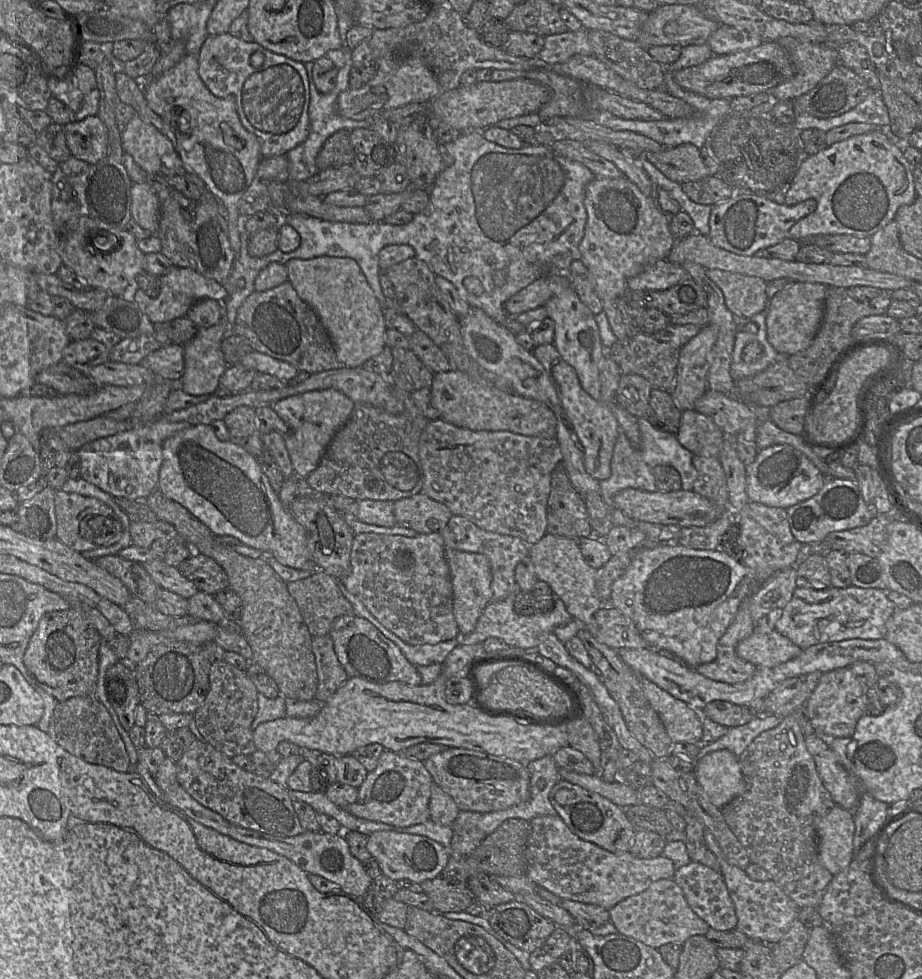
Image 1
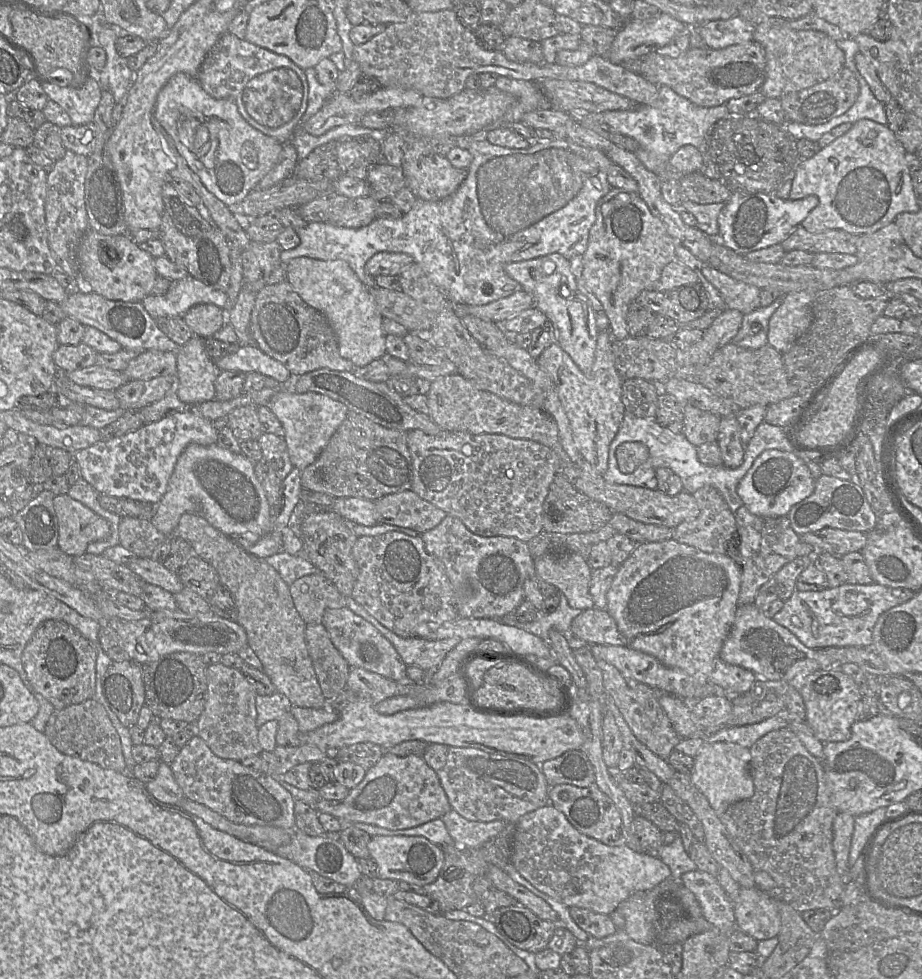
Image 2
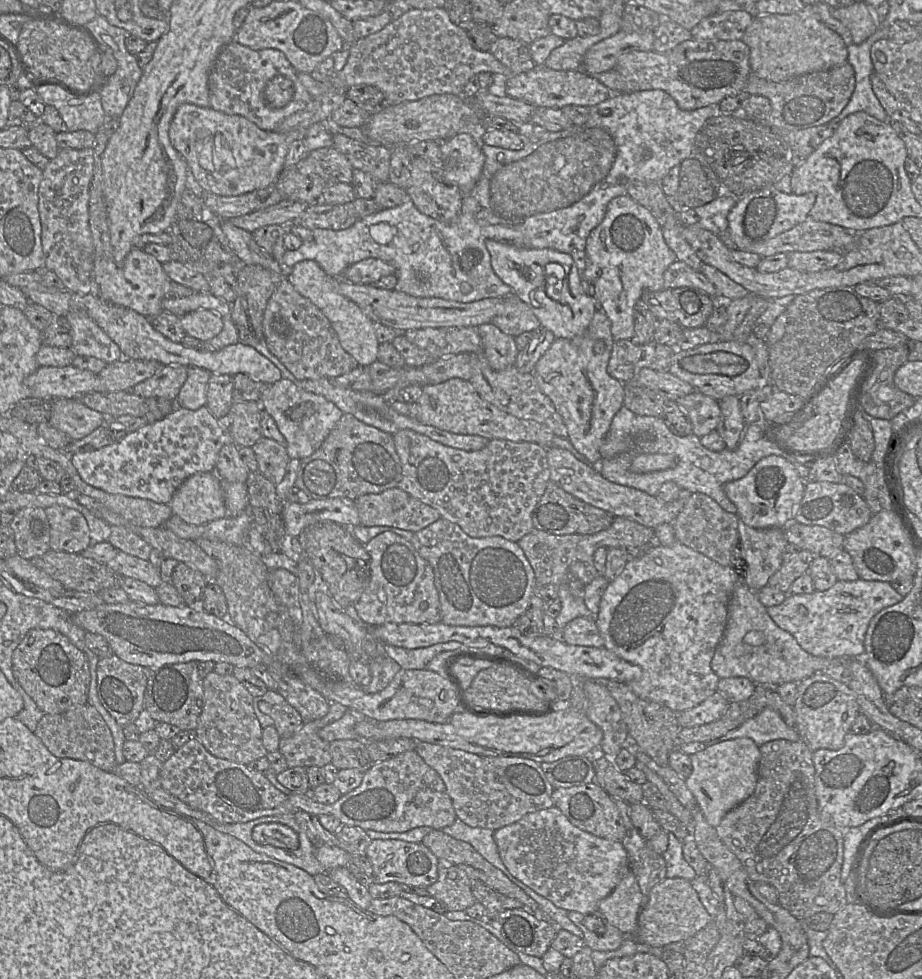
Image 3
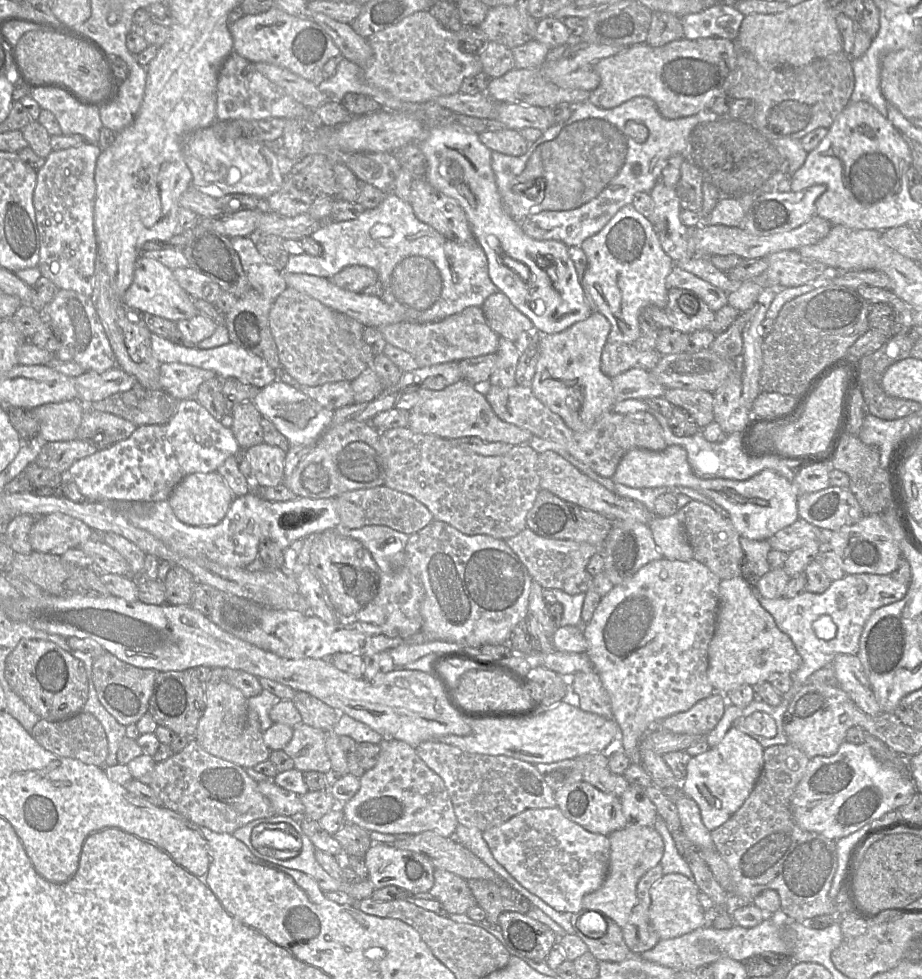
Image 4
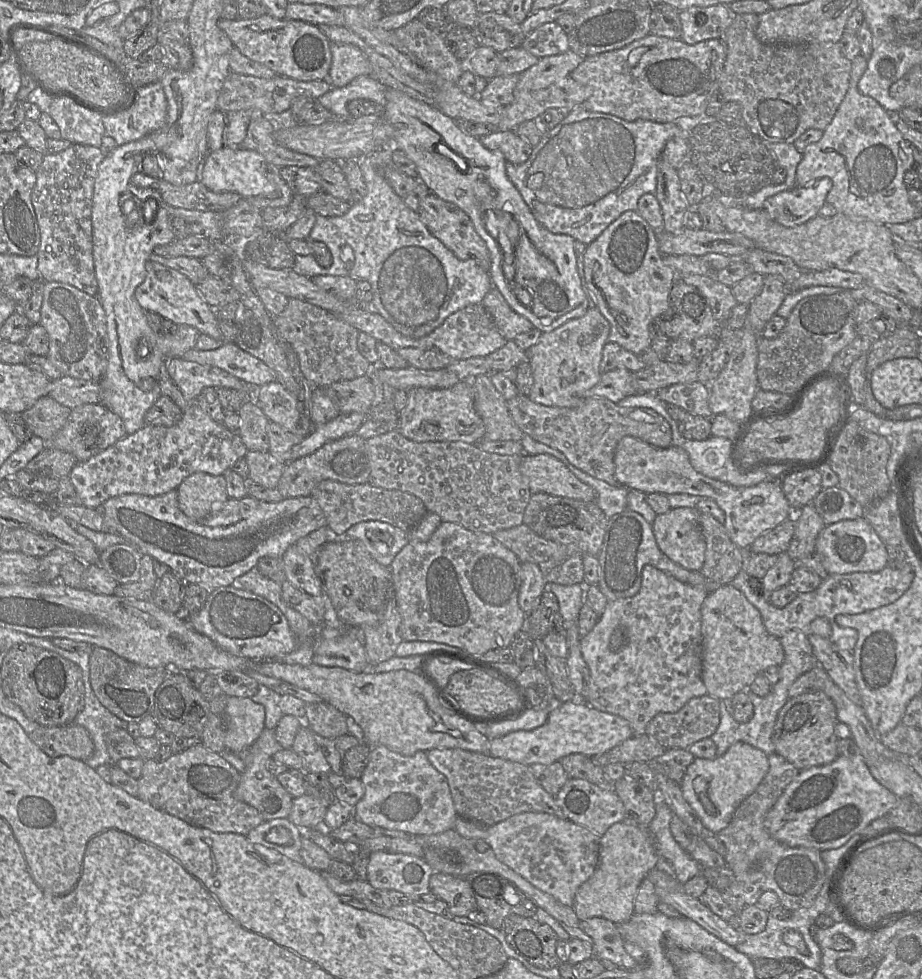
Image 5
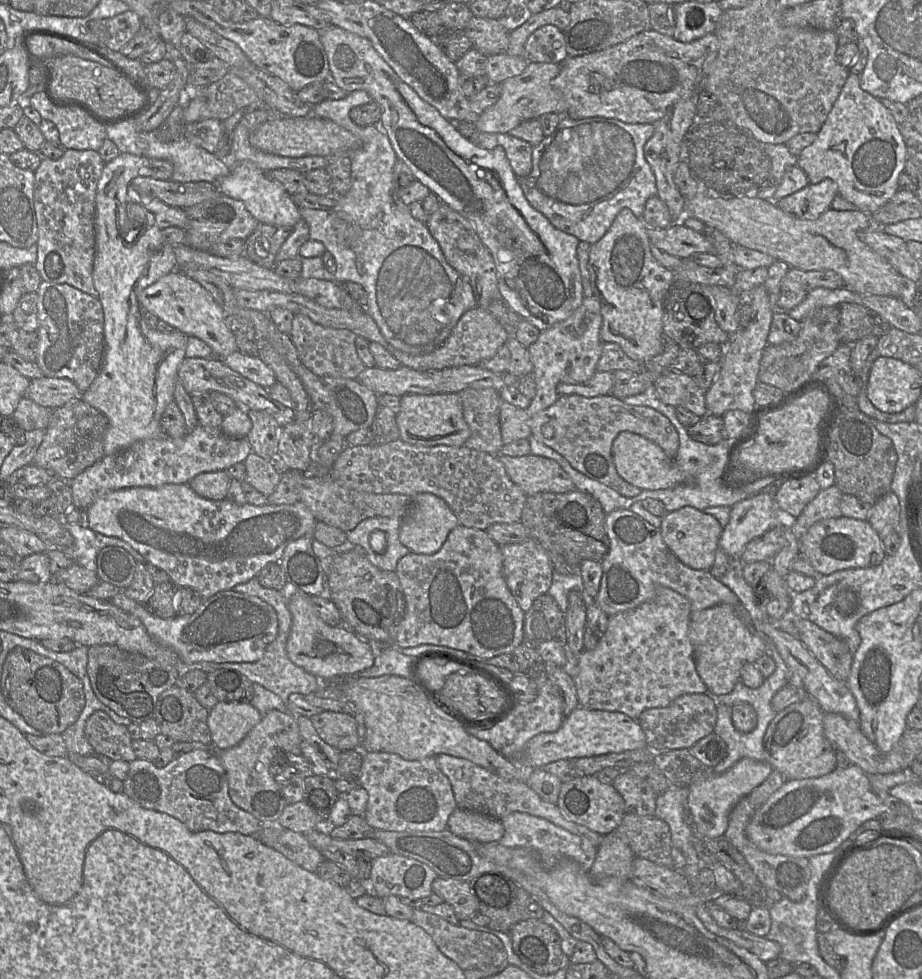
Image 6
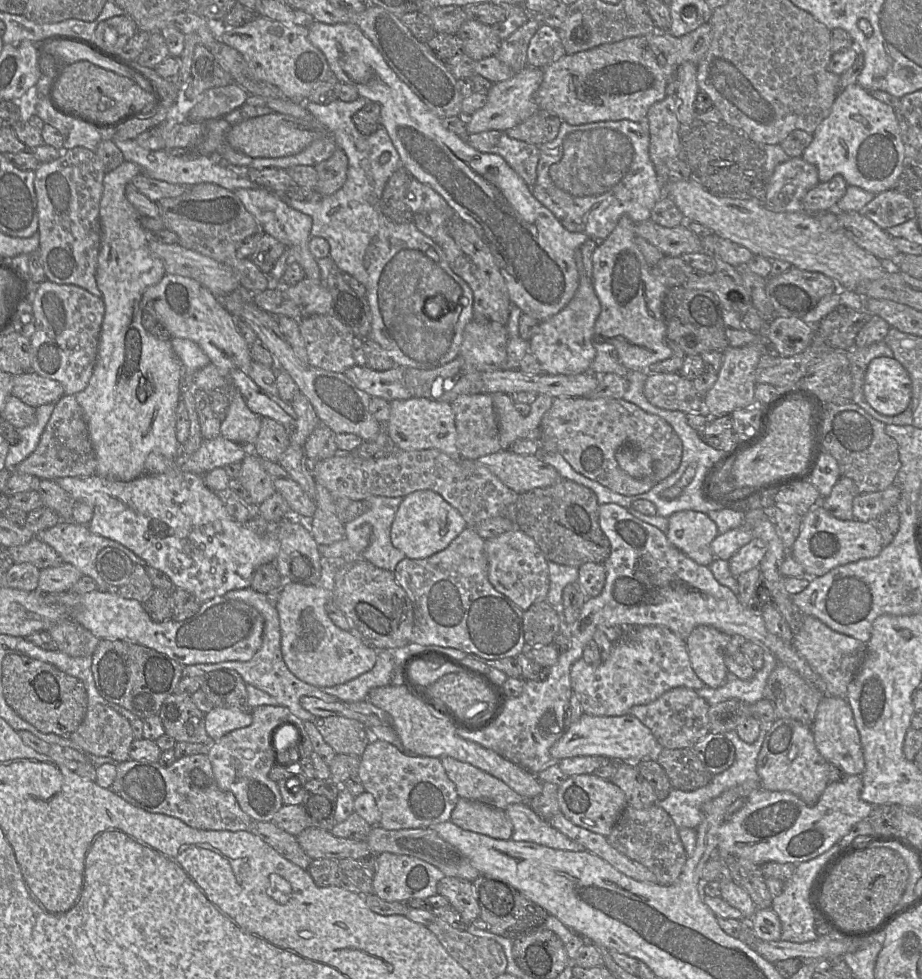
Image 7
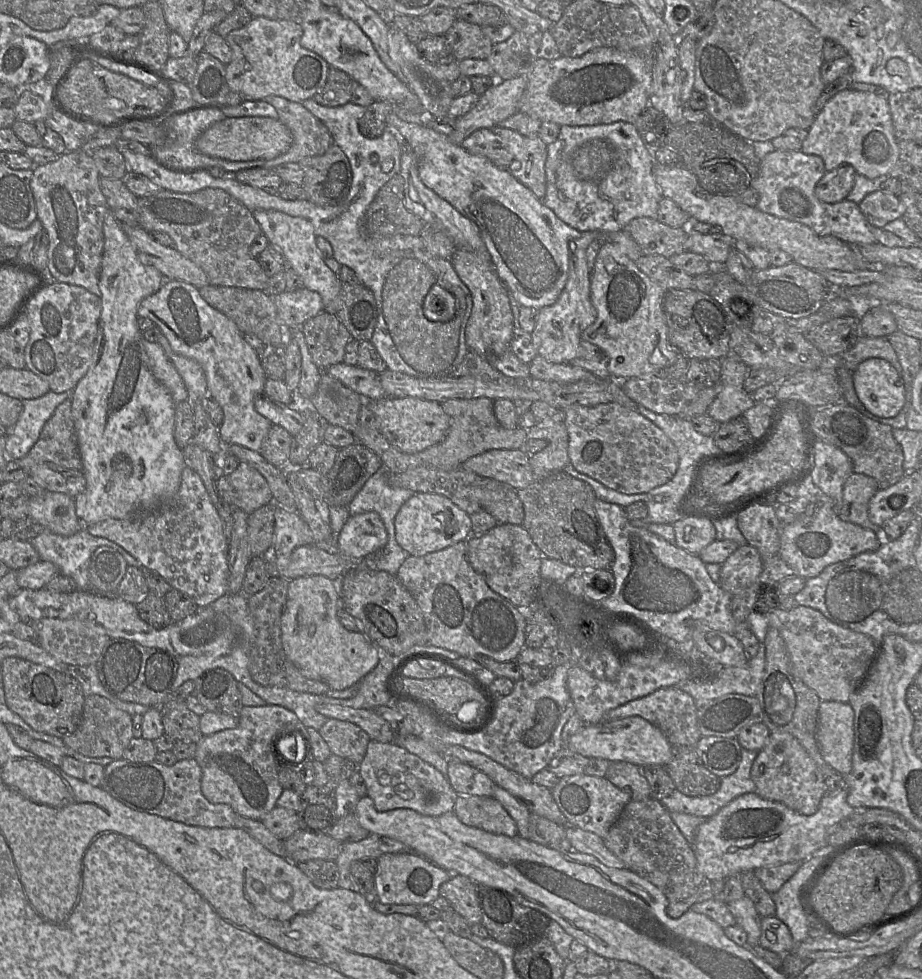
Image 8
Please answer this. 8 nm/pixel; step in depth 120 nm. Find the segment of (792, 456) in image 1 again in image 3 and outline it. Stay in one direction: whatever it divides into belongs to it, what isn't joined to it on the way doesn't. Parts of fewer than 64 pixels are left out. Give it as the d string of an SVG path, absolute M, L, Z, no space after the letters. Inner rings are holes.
M770 455L758 461L741 479L724 485L727 497L736 505L738 517L748 526L758 529L786 528L794 521L797 507L803 499L805 481L799 476L795 466L786 458Z

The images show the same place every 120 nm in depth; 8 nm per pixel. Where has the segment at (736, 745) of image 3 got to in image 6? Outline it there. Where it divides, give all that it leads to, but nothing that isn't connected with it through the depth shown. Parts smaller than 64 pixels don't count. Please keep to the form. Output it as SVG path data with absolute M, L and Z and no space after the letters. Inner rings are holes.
M742 758L724 773L715 774L713 769L706 770L707 775L699 776L689 786L687 812L696 836L718 838L727 830L731 809L760 786L774 769L766 761Z

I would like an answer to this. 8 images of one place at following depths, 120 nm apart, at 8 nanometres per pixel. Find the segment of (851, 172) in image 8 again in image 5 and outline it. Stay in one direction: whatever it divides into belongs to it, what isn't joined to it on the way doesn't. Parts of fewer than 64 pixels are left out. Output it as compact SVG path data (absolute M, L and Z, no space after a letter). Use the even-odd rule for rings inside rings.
M818 179L806 187L794 187L767 198L762 208L782 226L799 226L819 215L831 188L831 179Z

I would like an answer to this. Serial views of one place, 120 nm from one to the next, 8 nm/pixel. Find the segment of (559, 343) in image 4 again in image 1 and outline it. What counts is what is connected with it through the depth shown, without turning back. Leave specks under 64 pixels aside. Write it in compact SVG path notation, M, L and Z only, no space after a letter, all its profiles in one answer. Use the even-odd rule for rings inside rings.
M553 344L535 346L532 353L542 364L556 389L565 414L581 445L586 471L598 481L608 479L611 476L611 459L619 435L619 424L611 405L615 403L619 380L623 375L621 368L605 354L600 363L601 400L595 400L584 391L575 369L561 357Z

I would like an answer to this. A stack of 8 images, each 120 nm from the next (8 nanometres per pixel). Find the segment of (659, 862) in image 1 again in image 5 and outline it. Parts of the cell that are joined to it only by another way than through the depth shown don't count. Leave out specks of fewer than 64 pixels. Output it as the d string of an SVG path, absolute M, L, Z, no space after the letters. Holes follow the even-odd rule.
M523 812L487 826L485 841L502 863L565 906L573 907L577 889L592 876L599 860L598 835L548 813Z

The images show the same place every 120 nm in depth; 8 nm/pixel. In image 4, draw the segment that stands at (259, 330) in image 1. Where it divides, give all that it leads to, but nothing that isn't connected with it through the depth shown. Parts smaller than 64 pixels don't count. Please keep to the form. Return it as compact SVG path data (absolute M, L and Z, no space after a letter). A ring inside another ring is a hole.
M287 287L272 303L269 326L282 370L301 386L351 381L368 367L349 332L349 316L323 305L311 296Z

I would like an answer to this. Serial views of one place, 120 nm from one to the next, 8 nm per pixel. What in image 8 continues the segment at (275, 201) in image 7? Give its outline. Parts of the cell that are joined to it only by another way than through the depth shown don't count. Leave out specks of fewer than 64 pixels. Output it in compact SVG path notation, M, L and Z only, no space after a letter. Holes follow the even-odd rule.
M255 210L253 217L261 227L262 234L270 244L277 247L283 254L287 267L293 268L303 281L303 287L320 294L324 311L337 315L338 297L341 280L325 263L316 245L316 234L312 223L303 217L294 217L277 210Z

